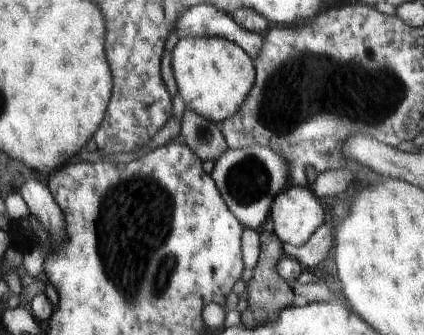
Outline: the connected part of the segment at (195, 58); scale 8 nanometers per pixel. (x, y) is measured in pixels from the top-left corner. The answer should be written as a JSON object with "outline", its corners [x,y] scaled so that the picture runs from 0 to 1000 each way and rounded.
{"outline":[[[429,110],[406,158],[406,218],[439,322],[505,361],[531,367],[557,331],[594,269],[604,212],[592,170],[542,119],[509,110]]]}

